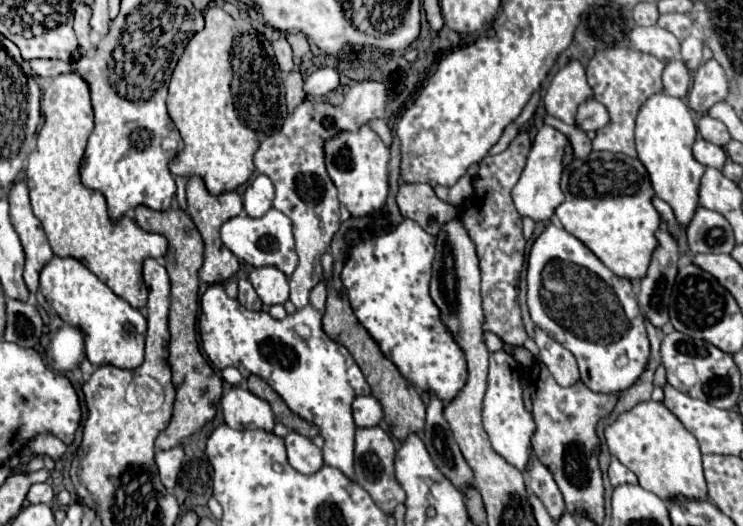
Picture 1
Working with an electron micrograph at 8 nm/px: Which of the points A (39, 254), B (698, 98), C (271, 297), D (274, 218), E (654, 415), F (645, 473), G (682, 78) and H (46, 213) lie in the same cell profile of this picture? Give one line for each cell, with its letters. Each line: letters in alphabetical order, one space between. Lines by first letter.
A
B
C
D
E F
G
H

